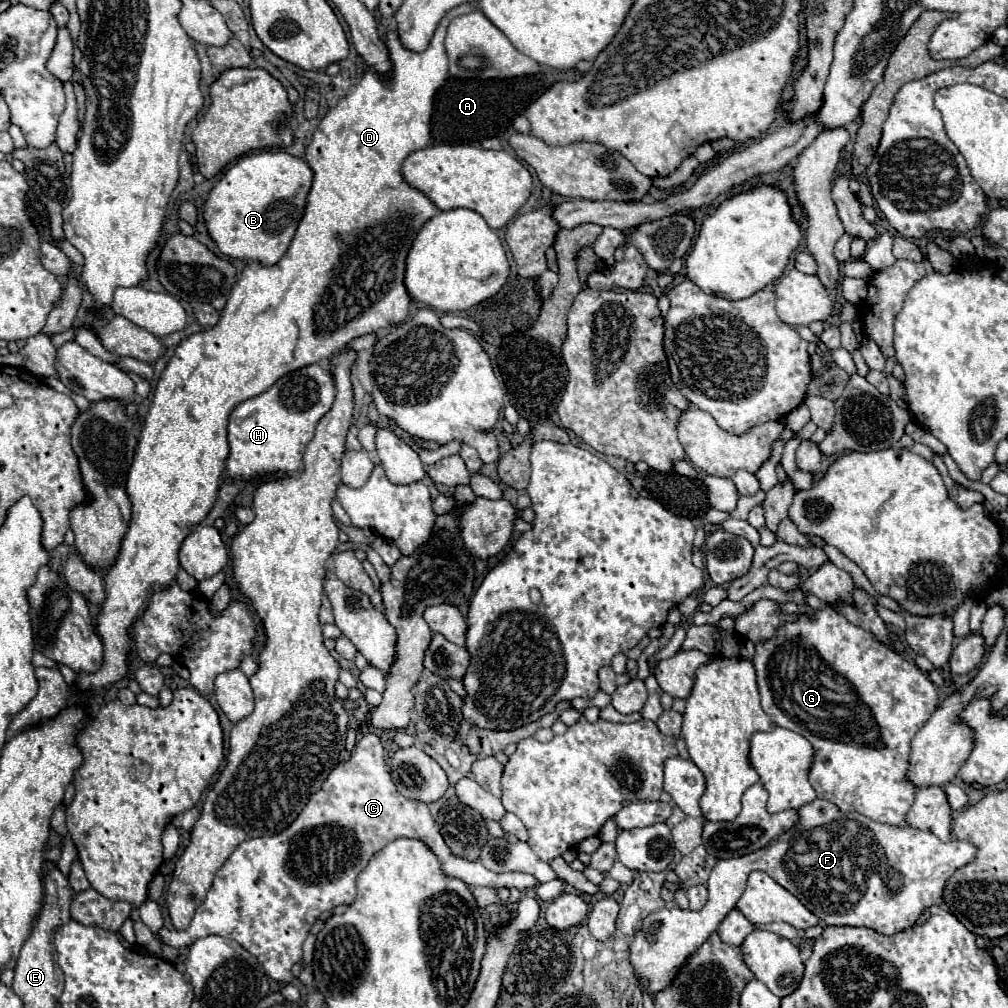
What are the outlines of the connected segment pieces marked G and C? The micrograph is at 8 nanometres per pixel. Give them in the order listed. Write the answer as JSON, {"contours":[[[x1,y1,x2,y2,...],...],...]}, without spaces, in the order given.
{"contours":[[[831,608,813,612,813,614,801,614,797,622,781,626,771,640,767,640,763,644,757,644,753,666,755,666,755,672,757,672,757,684,759,684,759,692,761,692,761,706,769,714,769,718,777,726,783,726,783,728,789,728,789,730,795,730,795,732,803,734,815,746,815,764,811,768,809,778,811,778,811,784,817,792,817,798,823,798,823,800,829,800,829,802,837,804,843,812,859,812,859,814,863,814,863,816,867,816,875,822,881,822,881,824,901,826,901,828,907,826,905,814,909,812,911,804,915,802,915,794,917,794,917,786,909,780,911,740,923,728,927,718,939,706,939,694,937,694,935,684,915,664,907,662,903,656,889,650,887,646,875,642,875,638,871,638,871,634,867,634,863,628,847,622,847,618,843,618,841,614,835,614,835,610,831,610]],[[363,734,355,744,351,760,339,764,315,792,297,820,283,832,263,838,243,840,215,874,207,898,197,908,187,930,167,930,159,934,165,944,187,948,195,938,209,934,239,942,263,966,275,982,293,980,293,964,303,956,303,942,321,912,357,898,355,880,369,860,397,838,415,838,433,850,447,878,459,878,469,888,517,888,527,892,539,882,525,872,491,872,481,862,455,856,445,844,427,804,401,796,391,780,383,758,383,744,377,734]]]}

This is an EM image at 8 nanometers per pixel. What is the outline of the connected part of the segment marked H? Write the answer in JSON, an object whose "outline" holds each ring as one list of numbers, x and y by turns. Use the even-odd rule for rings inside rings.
{"outline":[[319,364,305,366,279,378,263,394,241,402,229,416,229,476,253,478,273,472,299,472,303,470,303,450,315,434,317,422,327,414,335,400,333,380]]}

